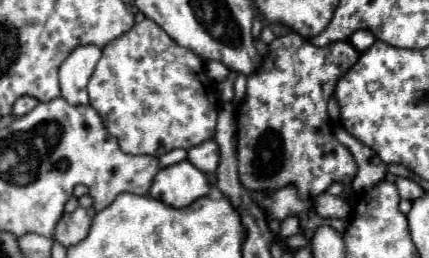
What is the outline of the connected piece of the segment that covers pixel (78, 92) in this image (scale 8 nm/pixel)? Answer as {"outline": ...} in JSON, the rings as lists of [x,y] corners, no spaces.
{"outline":[[[78,46],[60,66],[60,90],[68,104],[88,104],[86,84],[102,56],[98,46]]]}

